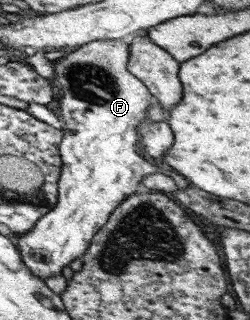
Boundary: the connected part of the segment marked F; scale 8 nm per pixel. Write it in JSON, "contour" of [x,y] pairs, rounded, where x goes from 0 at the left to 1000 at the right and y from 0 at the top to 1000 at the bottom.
{"contour":[[[500,119],[368,125],[208,191],[212,231],[224,234],[216,250],[248,275],[236,322],[248,431],[232,459],[244,525],[228,563],[228,631],[184,672],[160,675],[112,725],[76,734],[64,756],[80,813],[120,844],[120,856],[152,863],[160,875],[192,863],[232,863],[256,831],[324,806],[368,738],[432,691],[456,650],[504,613],[556,600],[576,547],[612,538],[668,541],[612,506],[584,503],[548,469],[544,397],[584,369],[596,322],[616,309],[580,266],[504,219],[512,166],[516,138]]]}

